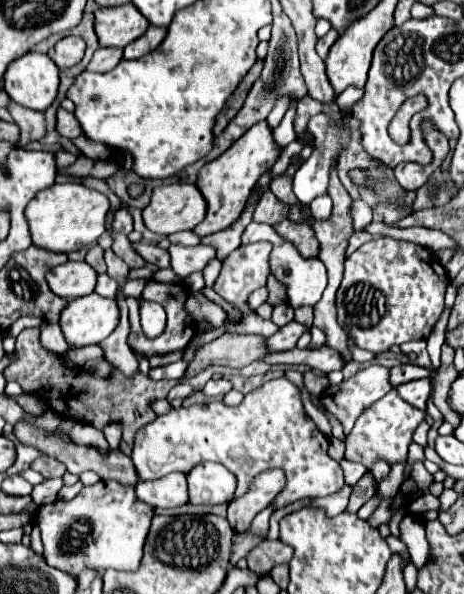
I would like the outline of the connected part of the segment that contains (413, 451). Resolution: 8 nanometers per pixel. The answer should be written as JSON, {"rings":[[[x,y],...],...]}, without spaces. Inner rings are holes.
{"rings":[[[411,443],[408,449],[408,458],[406,463],[406,469],[404,469],[404,479],[410,478],[410,473],[412,473],[412,465],[416,461],[424,461],[423,446]]]}

